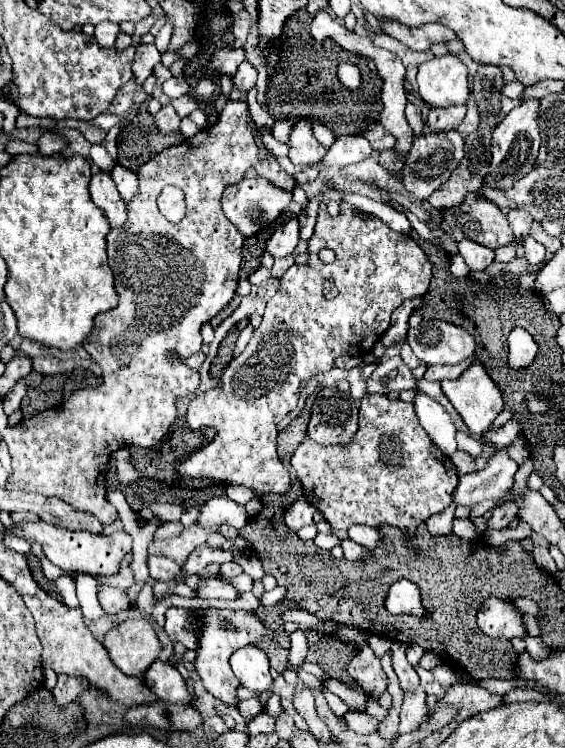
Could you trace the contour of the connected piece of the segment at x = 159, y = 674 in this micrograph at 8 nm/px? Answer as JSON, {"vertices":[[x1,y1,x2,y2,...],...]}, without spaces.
{"vertices":[[160,659,150,665,144,675,146,685,166,703,190,703,192,695,186,689,186,683,178,669,170,663,162,663]]}

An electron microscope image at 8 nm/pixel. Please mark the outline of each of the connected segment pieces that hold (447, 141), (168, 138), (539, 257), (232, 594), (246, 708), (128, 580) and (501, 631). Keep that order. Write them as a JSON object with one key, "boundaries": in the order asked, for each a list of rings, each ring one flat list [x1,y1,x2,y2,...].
{"boundaries":[[[446,131,446,133,428,133,428,135,416,135,412,141,412,149,408,153,408,161,404,167,404,187,412,197,428,197,434,193,434,189,442,187,452,171,458,167,458,163,464,157,464,139,458,131]],[[140,111,130,123,124,125,118,137,118,165,138,171,140,165,150,161,156,153,182,141,180,131,164,135,148,111]],[[532,237,524,239,524,257,530,265,540,265,544,261,544,245]],[[216,577,202,579,202,581,200,581,200,587,198,587,194,593,196,593,196,597,200,597,200,599,226,599,226,601,230,601,230,599,236,599,236,597,238,597,236,589,234,589,230,583,220,581,220,579,216,579]],[[252,697,252,699,248,699,248,701,240,701,238,711,240,711,240,715,242,715,246,721,250,721,250,719,254,719,256,715,264,713,264,705,260,703,258,697]],[[126,555,116,575,108,575,108,577,104,577,104,575,94,575,94,577,100,581,100,585,110,585,110,587,128,591,128,589,136,583,134,573,132,573,132,569,130,569,130,563,132,563,132,555]],[[490,597,482,603,478,611,478,627,488,637,502,637,502,639,514,639,514,637,526,637,526,625,522,621,522,613,510,603,496,597]]]}

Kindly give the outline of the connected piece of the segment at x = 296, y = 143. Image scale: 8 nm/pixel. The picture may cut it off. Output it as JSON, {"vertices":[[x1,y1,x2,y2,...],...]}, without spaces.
{"vertices":[[296,121,294,123,288,147,290,147,290,153,288,153,290,161,300,167,318,163,328,153,328,149,322,147,318,143,318,139,312,135,312,121]]}

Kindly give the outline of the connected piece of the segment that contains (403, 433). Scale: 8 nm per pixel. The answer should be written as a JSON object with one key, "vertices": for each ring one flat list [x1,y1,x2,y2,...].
{"vertices":[[374,393,374,395,366,395,366,397,362,399,362,405,360,405,359,408,358,431,356,431,356,435,352,437,352,441,350,441,348,445,332,445,332,447,324,447,324,445,314,443,310,437,306,437,306,439,302,441,302,445,294,451,292,459,290,459,290,465,294,467,298,479,300,479,302,487,304,487,304,495,306,495,306,499,308,499,308,501,310,501,310,503,312,503,312,505,324,515,324,519,330,523,330,527,332,527,334,531,346,529,346,527,350,527,350,523,362,523,362,525,368,525,368,527,394,525,394,527,402,529,402,531,407,534,409,540,414,537,418,525,422,525,430,515,436,515,436,513,444,511,444,509,452,503,452,493,454,493,454,489,456,489,456,485,458,485,458,477,456,477,456,471,454,471,454,469,450,471,444,463,446,463,446,455,444,455,444,453,442,453,442,451,430,441,430,437,426,435,426,431,420,427,418,417,416,417,416,413,414,413,414,405,412,405,412,403,406,403,406,401,400,401,400,399,390,401,386,395,378,395,378,393]]}

